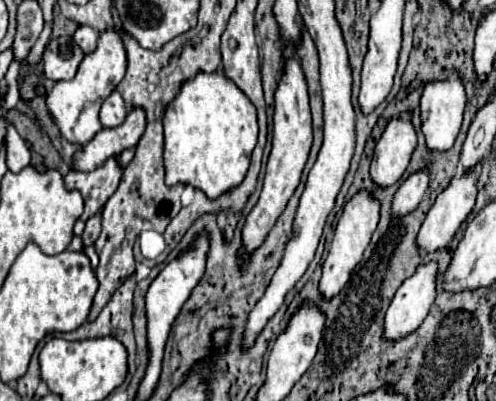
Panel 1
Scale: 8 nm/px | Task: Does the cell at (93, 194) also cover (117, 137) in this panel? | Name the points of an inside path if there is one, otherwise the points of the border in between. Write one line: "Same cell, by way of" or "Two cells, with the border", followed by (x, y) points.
Two cells, with the border (73, 169), (77, 171), (86, 172), (93, 171), (93, 169), (100, 167), (104, 162), (106, 162), (107, 159), (110, 159), (115, 155), (119, 155)

